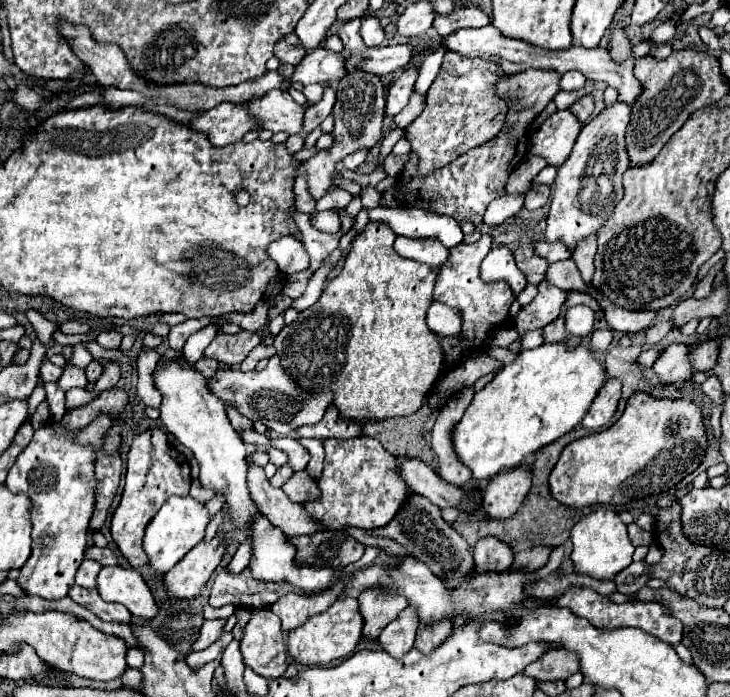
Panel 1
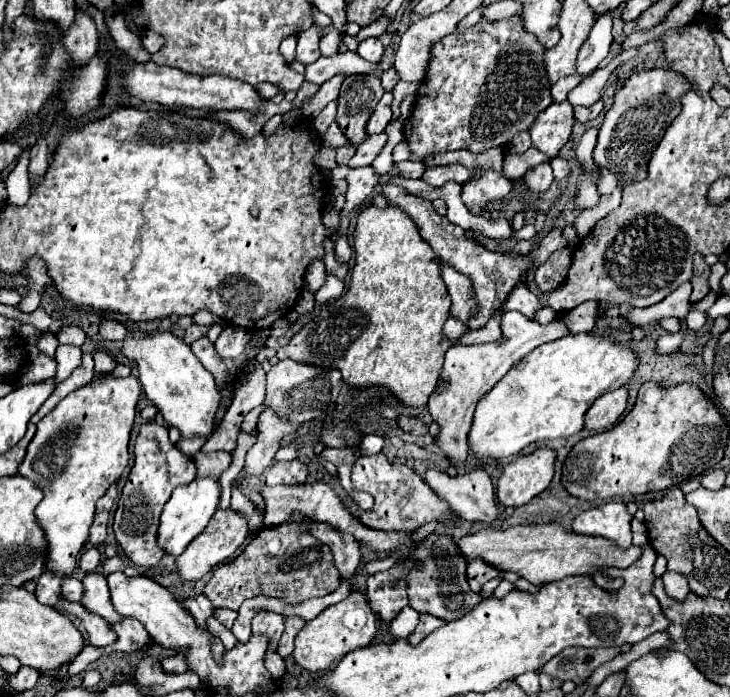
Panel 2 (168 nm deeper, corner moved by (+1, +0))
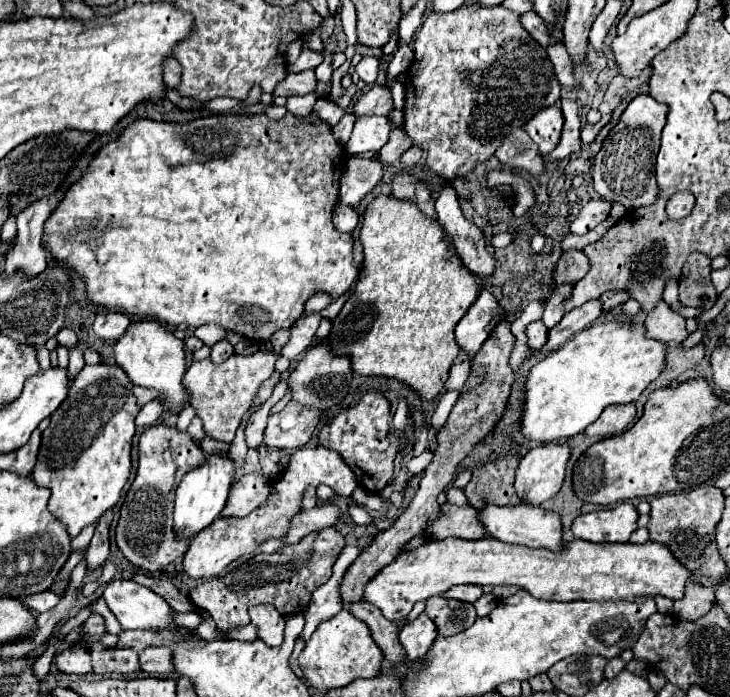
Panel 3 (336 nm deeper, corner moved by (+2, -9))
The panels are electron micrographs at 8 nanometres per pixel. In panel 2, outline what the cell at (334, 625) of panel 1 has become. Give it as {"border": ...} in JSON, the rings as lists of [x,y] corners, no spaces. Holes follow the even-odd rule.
{"border":[[[361,592],[352,593],[339,604],[325,608],[315,620],[309,620],[301,628],[301,632],[295,638],[293,658],[299,666],[303,666],[309,672],[327,670],[331,664],[341,660],[347,652],[369,646],[371,640],[375,638],[375,632],[377,632],[377,618],[369,608],[369,602],[363,598]]]}

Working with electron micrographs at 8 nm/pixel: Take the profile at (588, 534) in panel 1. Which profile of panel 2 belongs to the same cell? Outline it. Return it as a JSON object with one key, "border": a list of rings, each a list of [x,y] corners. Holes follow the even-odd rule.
{"border":[[[611,500],[599,508],[581,512],[573,520],[573,532],[585,536],[601,536],[617,548],[627,550],[631,544],[631,516],[621,500]]]}

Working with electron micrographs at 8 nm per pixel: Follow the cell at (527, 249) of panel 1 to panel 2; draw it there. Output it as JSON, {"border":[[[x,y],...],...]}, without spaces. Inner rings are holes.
{"border":[[[383,184],[383,196],[389,198],[391,206],[397,206],[401,208],[403,212],[407,212],[413,222],[417,224],[419,228],[419,234],[421,238],[435,250],[435,254],[441,258],[441,260],[449,260],[449,264],[453,264],[453,268],[457,268],[457,272],[465,274],[467,278],[471,278],[473,282],[473,290],[475,290],[475,298],[477,298],[477,306],[475,310],[471,312],[473,320],[469,320],[469,328],[481,328],[487,324],[489,316],[499,310],[502,306],[505,298],[511,292],[511,288],[517,284],[517,280],[529,272],[529,270],[537,270],[541,264],[547,262],[547,258],[559,250],[561,246],[565,246],[565,240],[561,236],[561,230],[559,228],[553,228],[545,238],[543,242],[529,254],[507,254],[507,252],[491,252],[487,248],[483,248],[479,242],[475,240],[469,240],[463,232],[463,228],[451,224],[445,216],[439,216],[435,210],[433,210],[433,204],[429,200],[423,200],[419,196],[413,196],[409,192],[405,192],[401,186],[391,186],[391,184]]]}

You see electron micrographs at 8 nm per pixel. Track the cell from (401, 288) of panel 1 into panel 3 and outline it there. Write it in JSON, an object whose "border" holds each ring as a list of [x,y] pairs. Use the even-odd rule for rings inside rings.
{"border":[[[378,195],[368,207],[366,207],[366,213],[364,213],[364,225],[362,225],[362,231],[360,231],[360,241],[364,245],[364,269],[362,269],[362,275],[354,287],[354,293],[350,295],[350,299],[344,303],[340,315],[336,317],[336,321],[332,323],[332,333],[330,337],[326,339],[326,343],[336,351],[336,353],[348,353],[352,357],[352,369],[360,375],[384,375],[384,377],[394,377],[398,381],[404,381],[408,383],[414,391],[418,391],[418,395],[422,399],[436,399],[438,393],[444,389],[444,383],[446,383],[446,377],[448,377],[448,369],[452,367],[454,359],[458,357],[460,349],[456,349],[456,341],[454,341],[454,327],[456,323],[464,317],[464,313],[470,309],[470,305],[478,299],[480,295],[480,283],[476,281],[476,277],[462,265],[462,259],[452,253],[448,249],[448,243],[446,243],[446,231],[444,227],[434,219],[426,217],[416,205],[414,201],[404,201],[404,199],[396,199],[396,197],[386,197],[386,195]]]}

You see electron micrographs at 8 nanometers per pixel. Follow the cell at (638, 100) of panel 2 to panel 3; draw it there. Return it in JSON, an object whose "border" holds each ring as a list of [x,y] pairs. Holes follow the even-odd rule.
{"border":[[[638,95],[620,117],[620,123],[606,137],[592,167],[594,189],[606,201],[616,201],[626,209],[652,205],[658,199],[656,155],[660,149],[660,133],[666,121],[666,105],[660,105],[650,95]]]}

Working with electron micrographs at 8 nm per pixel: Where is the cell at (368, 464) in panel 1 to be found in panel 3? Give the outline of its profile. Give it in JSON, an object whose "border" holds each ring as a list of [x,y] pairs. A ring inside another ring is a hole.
{"border":[[[442,505],[442,517],[438,517],[432,525],[428,525],[426,535],[432,539],[446,539],[446,537],[458,537],[458,539],[482,539],[486,535],[484,525],[480,523],[480,517],[474,507],[456,507],[456,505]]]}

